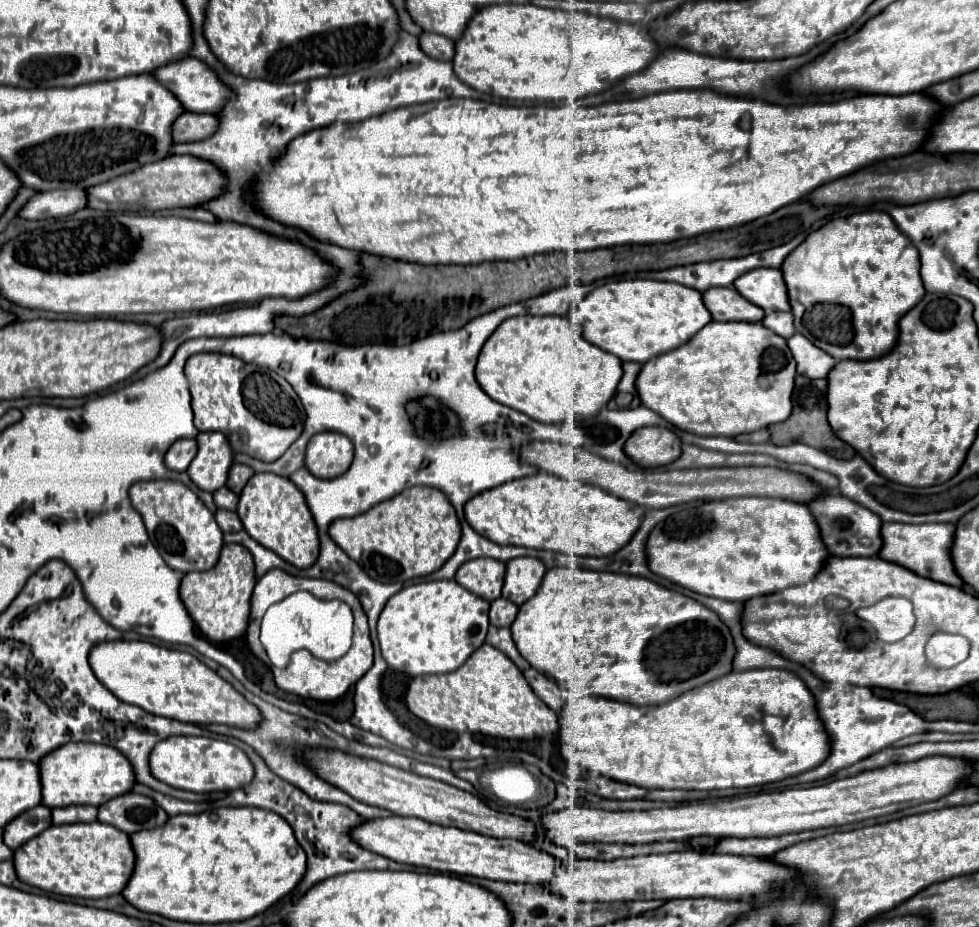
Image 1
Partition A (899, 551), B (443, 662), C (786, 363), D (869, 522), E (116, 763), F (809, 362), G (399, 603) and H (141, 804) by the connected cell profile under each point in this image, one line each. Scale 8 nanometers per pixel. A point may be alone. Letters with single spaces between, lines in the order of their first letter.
A
B G
C
D
E
F
H

